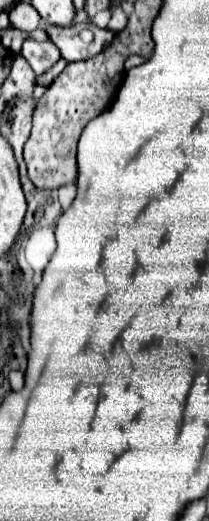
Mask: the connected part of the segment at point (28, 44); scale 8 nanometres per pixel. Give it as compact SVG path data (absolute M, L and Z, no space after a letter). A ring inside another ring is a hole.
M26 39L22 43L20 55L24 55L24 59L32 65L36 75L44 73L48 67L52 67L60 59L60 51L58 51L58 47L52 41L38 43L34 39Z

